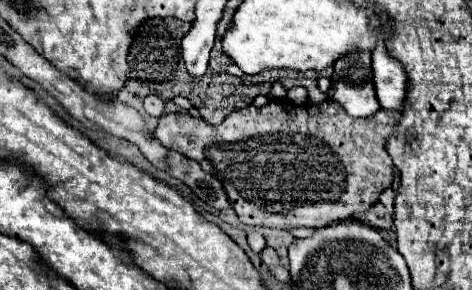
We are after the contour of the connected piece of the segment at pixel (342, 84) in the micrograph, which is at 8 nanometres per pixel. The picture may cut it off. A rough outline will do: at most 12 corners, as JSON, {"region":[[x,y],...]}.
{"region":[[368,53],[336,61],[328,99],[352,117],[376,101]]}

